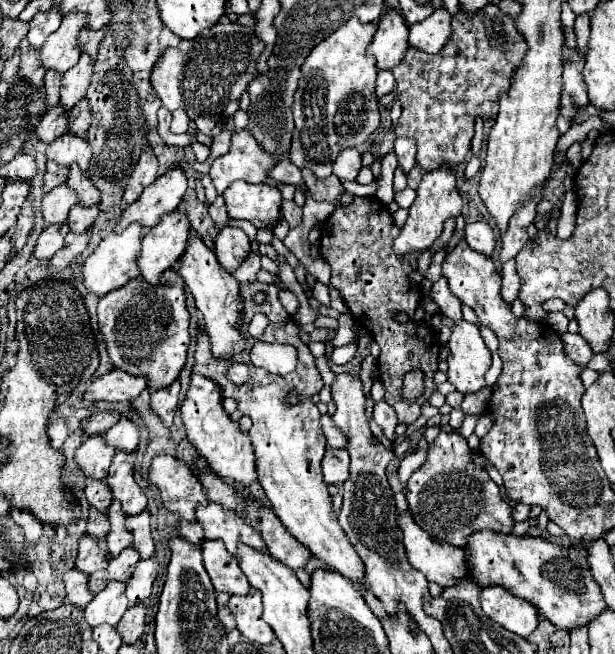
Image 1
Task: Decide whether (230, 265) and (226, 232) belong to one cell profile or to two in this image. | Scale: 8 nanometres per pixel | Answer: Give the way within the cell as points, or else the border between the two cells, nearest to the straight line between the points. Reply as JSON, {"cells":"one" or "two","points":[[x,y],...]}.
{"cells":"one","points":[[228,249]]}

